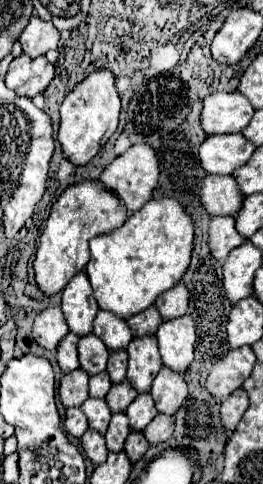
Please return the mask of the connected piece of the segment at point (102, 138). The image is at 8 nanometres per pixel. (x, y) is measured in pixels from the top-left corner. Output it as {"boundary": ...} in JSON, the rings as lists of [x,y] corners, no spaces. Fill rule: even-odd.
{"boundary":[[[111,70],[91,72],[83,82],[79,82],[69,92],[69,96],[63,100],[59,108],[61,126],[57,132],[57,140],[61,142],[63,154],[75,166],[87,164],[101,150],[101,146],[111,138],[111,134],[117,130],[119,110],[121,110],[121,96],[117,92],[113,72]]]}

